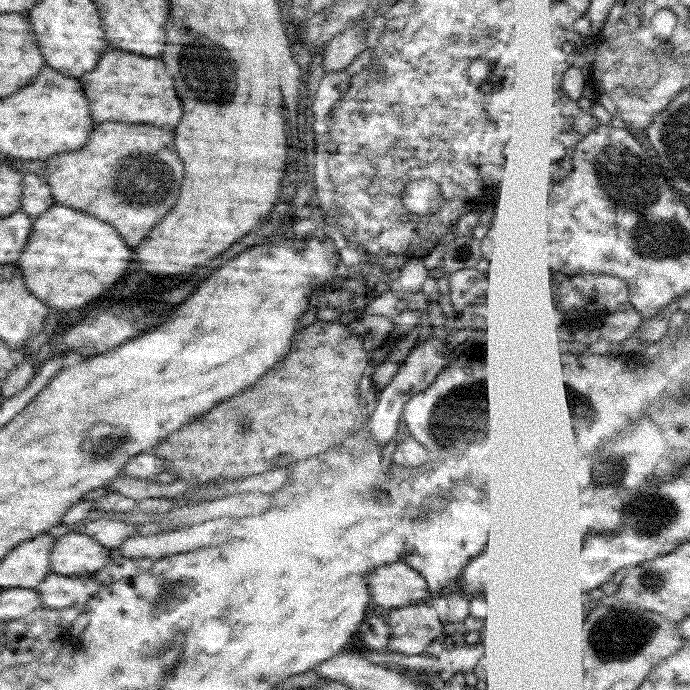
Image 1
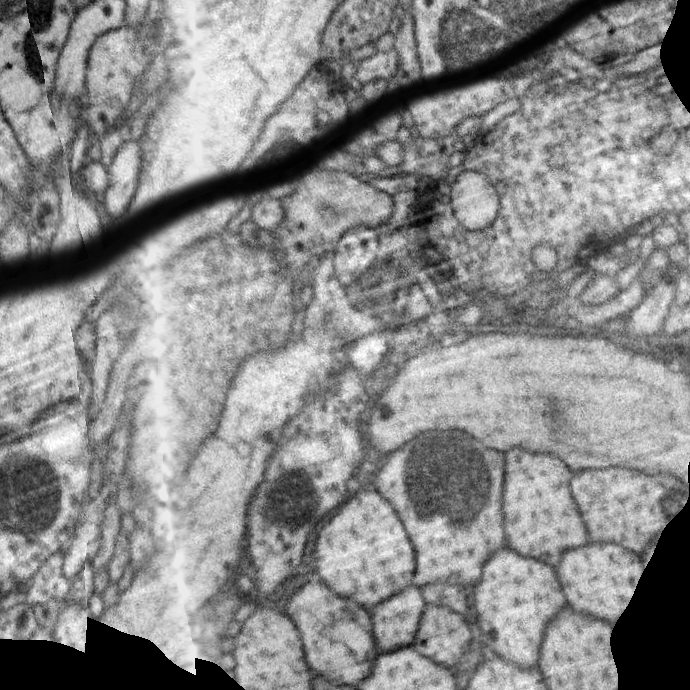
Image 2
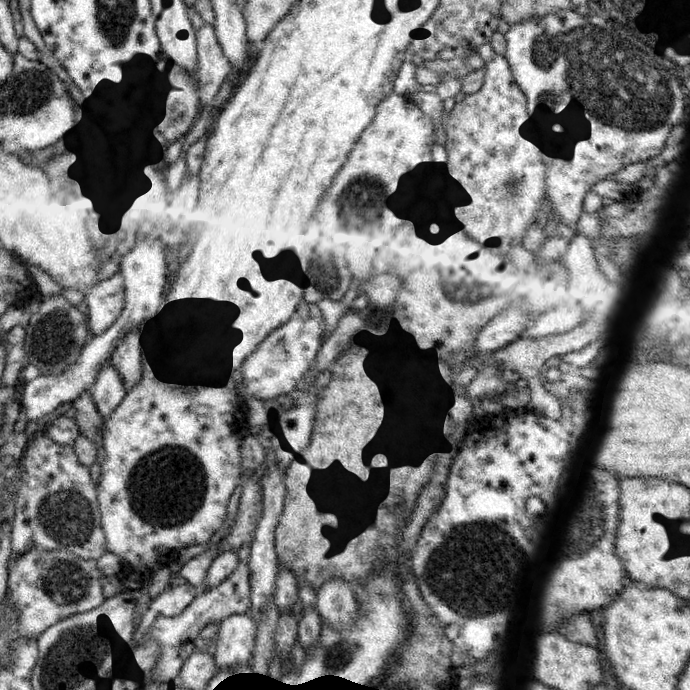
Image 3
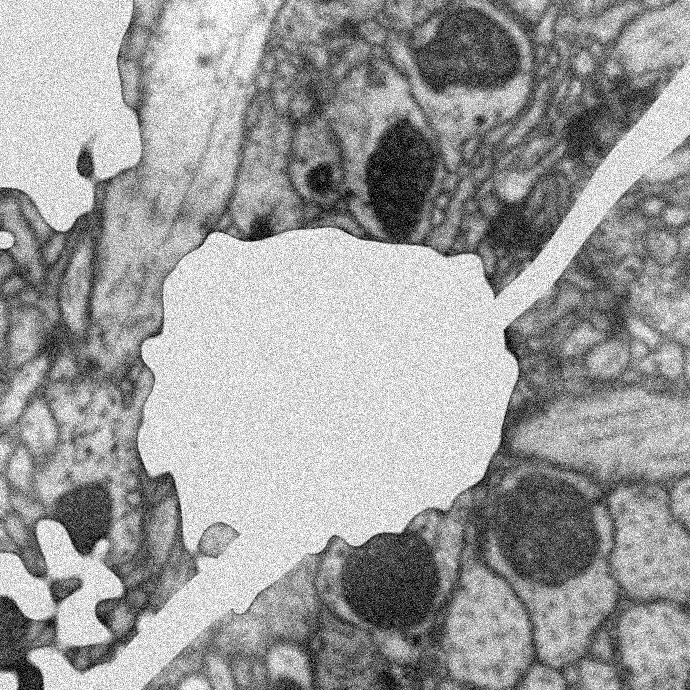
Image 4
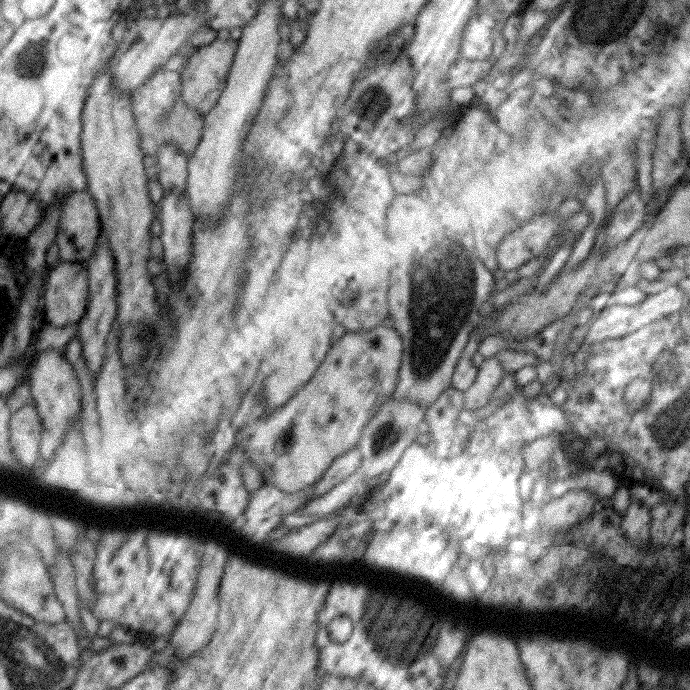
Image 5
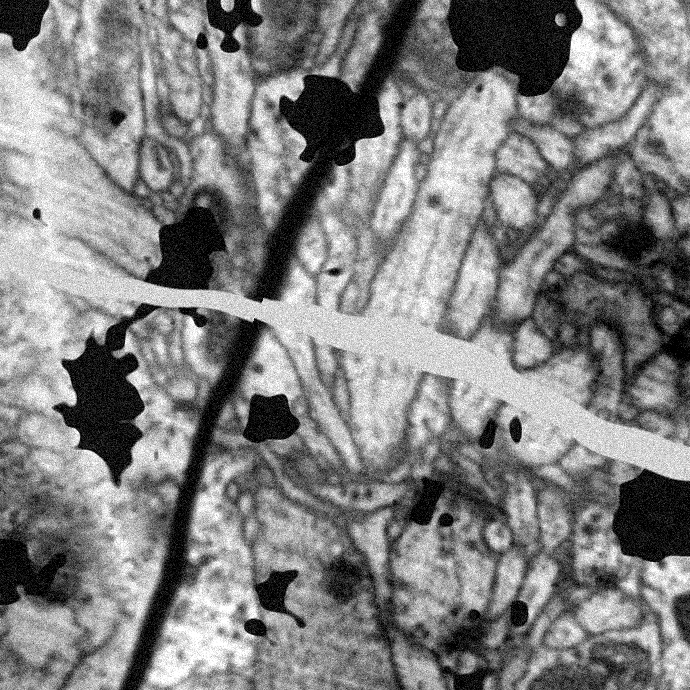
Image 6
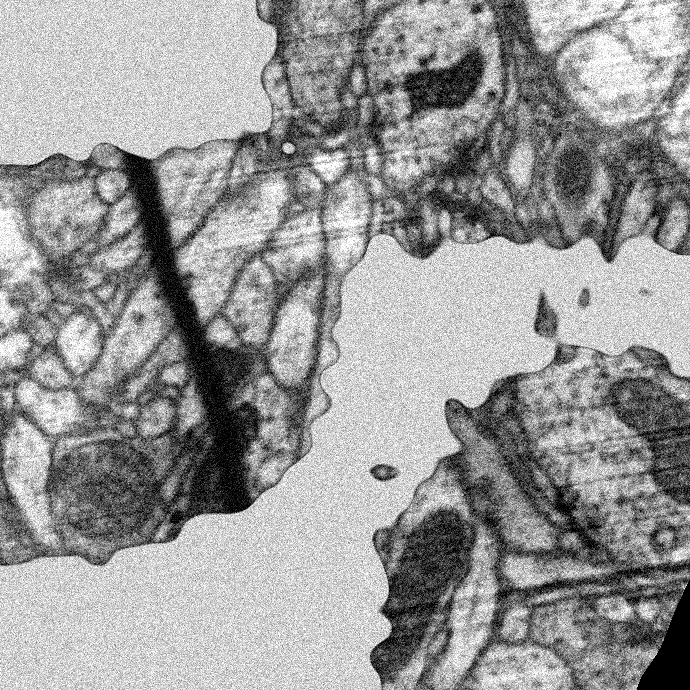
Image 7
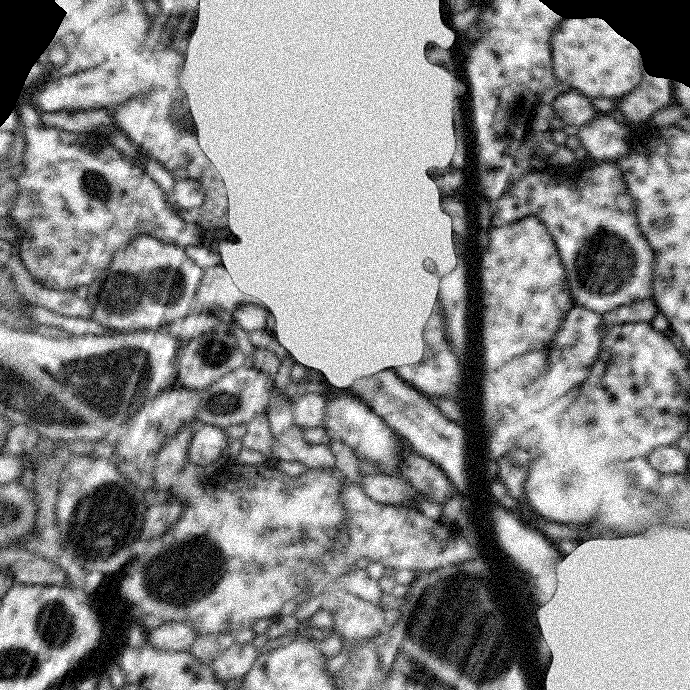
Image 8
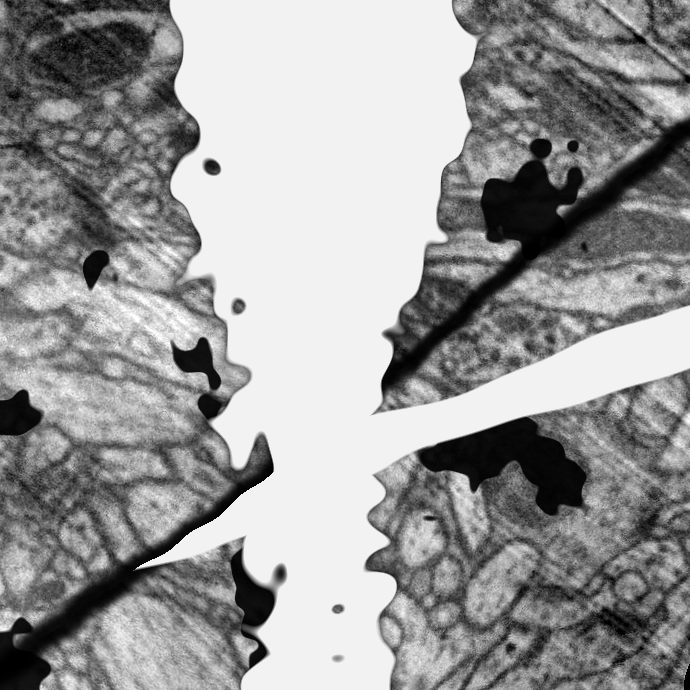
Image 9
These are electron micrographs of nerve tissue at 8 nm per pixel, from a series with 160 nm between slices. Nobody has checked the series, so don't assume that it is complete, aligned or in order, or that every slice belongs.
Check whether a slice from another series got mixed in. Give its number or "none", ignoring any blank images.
8

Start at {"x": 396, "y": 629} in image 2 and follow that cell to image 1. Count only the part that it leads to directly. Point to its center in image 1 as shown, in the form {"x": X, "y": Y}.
{"x": 2, "y": 239}

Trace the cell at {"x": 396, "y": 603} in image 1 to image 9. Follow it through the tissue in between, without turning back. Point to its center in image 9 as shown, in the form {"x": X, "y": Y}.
{"x": 423, "y": 535}

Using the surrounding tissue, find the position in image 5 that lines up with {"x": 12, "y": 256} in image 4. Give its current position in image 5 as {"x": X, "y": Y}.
{"x": 22, "y": 366}

